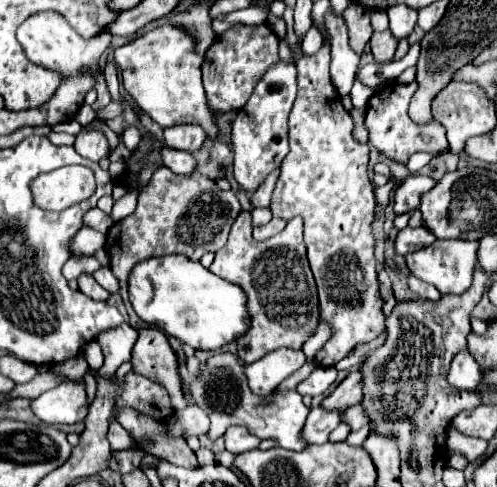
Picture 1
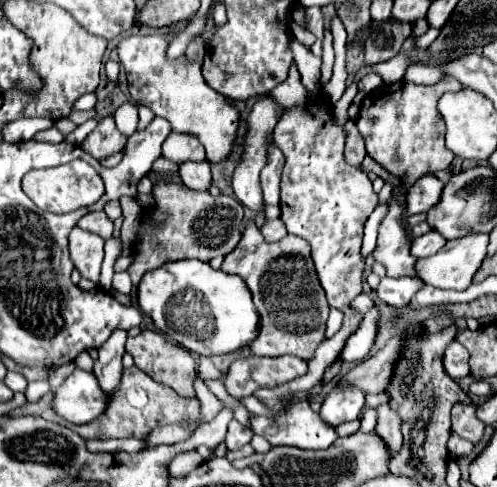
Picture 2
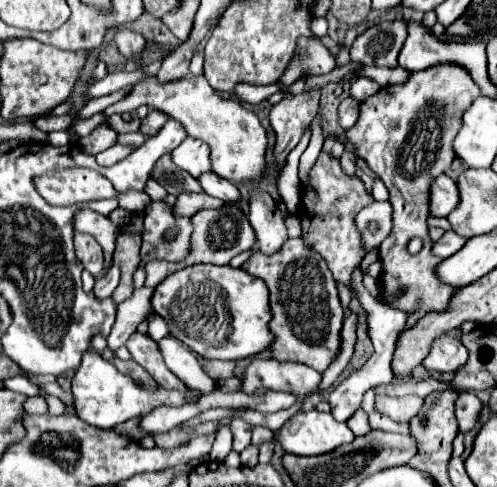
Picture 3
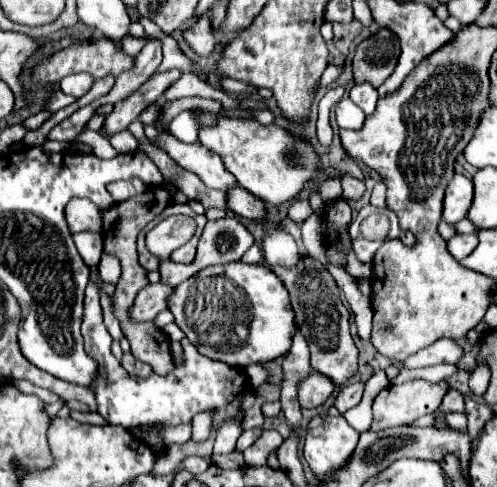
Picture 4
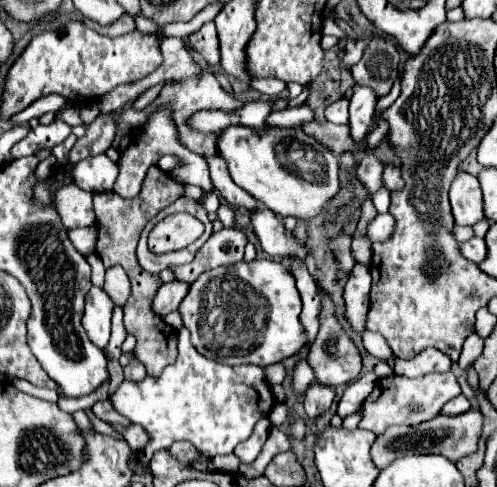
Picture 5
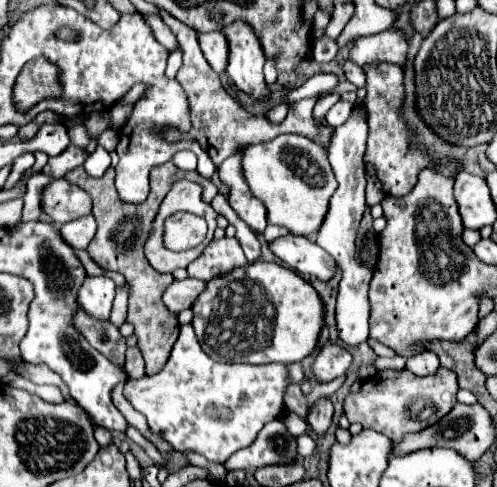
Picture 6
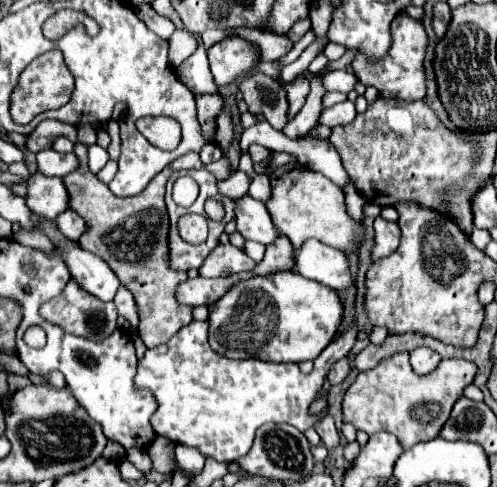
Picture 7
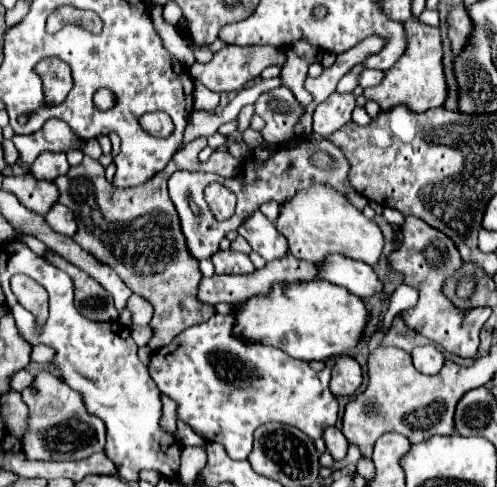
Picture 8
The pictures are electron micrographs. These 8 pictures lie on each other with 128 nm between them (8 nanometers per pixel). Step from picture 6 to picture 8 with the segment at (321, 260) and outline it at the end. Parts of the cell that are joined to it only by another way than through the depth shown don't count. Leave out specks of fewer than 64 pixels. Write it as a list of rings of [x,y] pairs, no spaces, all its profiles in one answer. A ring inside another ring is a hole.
[[[332,256],[328,264],[320,264],[320,278],[344,286],[360,298],[376,296],[384,288],[372,266],[358,260],[344,260],[344,256]]]

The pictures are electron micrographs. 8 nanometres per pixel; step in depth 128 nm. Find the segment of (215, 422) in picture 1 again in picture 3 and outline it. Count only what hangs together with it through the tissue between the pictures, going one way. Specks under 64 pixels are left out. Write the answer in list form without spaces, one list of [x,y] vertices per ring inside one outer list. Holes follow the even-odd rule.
[[[318,410],[298,412],[280,428],[280,444],[294,456],[320,456],[352,442],[356,436],[344,422]]]

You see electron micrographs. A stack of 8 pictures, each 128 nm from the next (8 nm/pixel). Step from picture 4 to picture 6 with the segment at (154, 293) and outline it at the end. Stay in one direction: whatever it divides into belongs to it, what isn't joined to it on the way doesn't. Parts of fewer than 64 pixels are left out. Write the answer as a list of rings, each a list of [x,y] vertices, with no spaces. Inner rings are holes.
[[[196,278],[174,280],[164,292],[164,304],[172,312],[182,312],[182,310],[190,308],[204,290],[206,290],[204,280],[196,280]]]

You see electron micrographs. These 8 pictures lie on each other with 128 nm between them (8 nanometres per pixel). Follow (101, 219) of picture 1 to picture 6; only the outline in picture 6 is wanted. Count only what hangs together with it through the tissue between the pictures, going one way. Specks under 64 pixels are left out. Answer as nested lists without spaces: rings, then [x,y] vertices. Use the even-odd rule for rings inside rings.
[[[60,178],[60,180],[52,180],[42,190],[40,208],[50,222],[54,222],[56,226],[62,226],[68,220],[76,220],[80,216],[90,214],[92,200],[84,190]],[[128,286],[126,288],[118,288],[116,290],[116,298],[114,298],[114,306],[112,306],[112,314],[110,320],[112,324],[116,324],[118,328],[126,322],[126,304],[128,304]]]

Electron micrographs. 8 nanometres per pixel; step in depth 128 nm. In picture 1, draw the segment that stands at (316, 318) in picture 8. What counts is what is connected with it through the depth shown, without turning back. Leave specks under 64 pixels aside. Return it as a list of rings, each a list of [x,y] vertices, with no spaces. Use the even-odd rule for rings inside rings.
[[[160,256],[140,262],[128,280],[130,302],[150,326],[178,338],[194,350],[218,350],[250,328],[246,294],[186,256]]]

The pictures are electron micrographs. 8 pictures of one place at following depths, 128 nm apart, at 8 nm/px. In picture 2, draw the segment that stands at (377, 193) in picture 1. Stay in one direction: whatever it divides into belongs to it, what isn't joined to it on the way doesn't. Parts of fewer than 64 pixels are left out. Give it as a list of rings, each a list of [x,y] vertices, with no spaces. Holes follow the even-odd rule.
[[[376,206],[374,212],[368,216],[368,222],[366,222],[366,226],[364,226],[364,244],[362,244],[361,248],[361,253],[364,258],[368,258],[368,256],[372,254],[372,250],[376,248],[378,227],[380,220],[384,218],[384,212],[386,212],[386,206],[384,206],[384,208]]]

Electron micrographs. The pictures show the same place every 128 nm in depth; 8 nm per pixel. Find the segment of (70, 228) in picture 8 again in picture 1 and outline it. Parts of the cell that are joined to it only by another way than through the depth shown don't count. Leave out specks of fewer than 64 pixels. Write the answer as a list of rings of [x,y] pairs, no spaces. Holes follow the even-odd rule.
[[[84,226],[70,240],[68,250],[70,250],[70,256],[94,256],[104,244],[106,244],[106,236],[104,234]],[[80,274],[80,276],[78,276],[78,288],[80,288],[86,296],[90,296],[90,298],[94,298],[94,300],[108,300],[108,298],[110,298],[110,294],[94,280],[92,274]]]

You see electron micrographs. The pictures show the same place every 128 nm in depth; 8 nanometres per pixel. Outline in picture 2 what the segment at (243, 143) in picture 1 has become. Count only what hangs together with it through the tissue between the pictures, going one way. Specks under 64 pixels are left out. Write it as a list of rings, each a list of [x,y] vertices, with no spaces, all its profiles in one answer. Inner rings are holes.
[[[264,96],[260,98],[250,116],[248,116],[248,134],[246,134],[246,152],[244,152],[244,158],[242,162],[238,164],[236,172],[234,172],[234,180],[232,180],[232,188],[234,188],[234,194],[236,198],[252,212],[256,214],[262,214],[264,216],[264,210],[266,210],[266,204],[264,204],[264,196],[262,196],[262,188],[260,188],[260,172],[266,164],[266,150],[268,150],[268,140],[272,136],[272,130],[274,130],[274,124],[278,122],[280,114],[284,112],[284,108],[280,108],[270,96]]]

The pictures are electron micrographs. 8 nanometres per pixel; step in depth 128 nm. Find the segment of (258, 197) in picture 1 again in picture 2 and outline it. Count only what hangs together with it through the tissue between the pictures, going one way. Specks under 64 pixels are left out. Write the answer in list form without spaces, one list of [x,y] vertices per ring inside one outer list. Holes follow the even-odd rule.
[[[272,142],[272,144],[268,144],[268,156],[272,156],[272,162],[268,162],[264,166],[264,170],[260,172],[264,202],[268,206],[278,206],[280,204],[280,174],[282,174],[282,168],[284,168],[284,154]]]

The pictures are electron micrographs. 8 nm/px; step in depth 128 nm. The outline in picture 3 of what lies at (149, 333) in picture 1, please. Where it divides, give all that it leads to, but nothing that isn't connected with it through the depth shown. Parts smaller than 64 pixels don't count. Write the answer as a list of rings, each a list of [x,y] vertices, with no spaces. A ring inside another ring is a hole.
[[[132,334],[126,342],[126,348],[130,350],[132,358],[142,368],[146,368],[158,384],[164,384],[166,388],[180,388],[182,380],[166,368],[158,344],[148,334]],[[209,360],[206,370],[207,375],[213,380],[227,379],[234,377],[234,369],[236,363],[234,361],[222,361],[222,360]]]

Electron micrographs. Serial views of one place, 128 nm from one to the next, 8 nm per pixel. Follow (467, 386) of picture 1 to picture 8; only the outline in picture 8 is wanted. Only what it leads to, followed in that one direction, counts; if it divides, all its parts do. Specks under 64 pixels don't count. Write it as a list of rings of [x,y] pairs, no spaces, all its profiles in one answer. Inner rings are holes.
[[[428,344],[428,346],[418,346],[412,350],[412,362],[422,374],[432,376],[432,374],[440,372],[440,368],[444,364],[444,356],[436,346]]]

